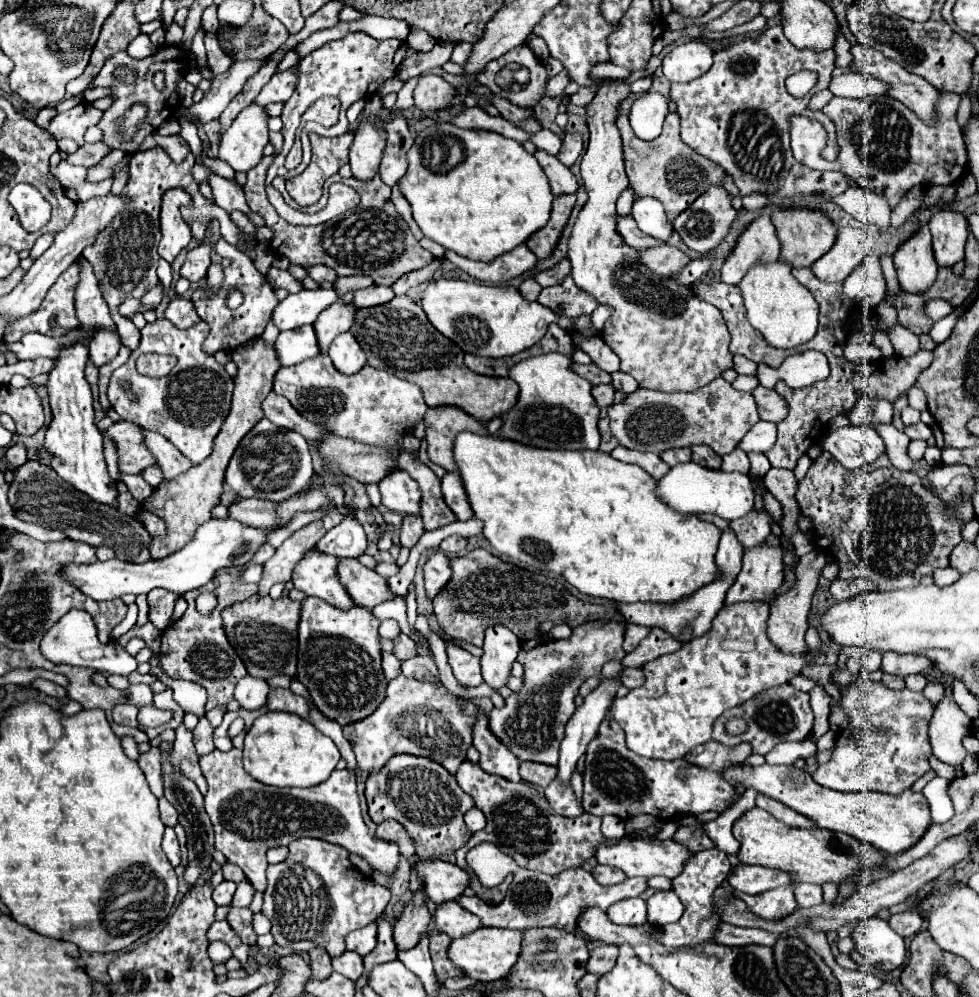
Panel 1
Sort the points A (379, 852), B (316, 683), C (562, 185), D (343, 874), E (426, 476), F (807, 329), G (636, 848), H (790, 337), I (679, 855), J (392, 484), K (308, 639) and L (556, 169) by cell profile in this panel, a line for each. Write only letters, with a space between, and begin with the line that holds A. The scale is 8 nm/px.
A
B K
C L
D
E
F H
G I
J

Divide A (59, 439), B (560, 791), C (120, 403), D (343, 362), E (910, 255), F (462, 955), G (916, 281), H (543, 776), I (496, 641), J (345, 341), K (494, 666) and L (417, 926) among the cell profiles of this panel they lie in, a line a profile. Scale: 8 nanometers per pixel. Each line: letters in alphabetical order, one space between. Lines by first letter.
A
B
C
D J
E G
F
H
I K
L

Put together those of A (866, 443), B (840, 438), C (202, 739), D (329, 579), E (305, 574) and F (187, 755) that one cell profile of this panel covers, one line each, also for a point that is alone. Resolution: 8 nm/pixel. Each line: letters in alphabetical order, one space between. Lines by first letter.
A B
C
D E
F

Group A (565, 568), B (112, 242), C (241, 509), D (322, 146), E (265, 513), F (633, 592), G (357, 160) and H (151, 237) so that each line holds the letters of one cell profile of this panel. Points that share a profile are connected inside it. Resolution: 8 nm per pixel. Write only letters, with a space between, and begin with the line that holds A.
A F
B H
C E
D
G

